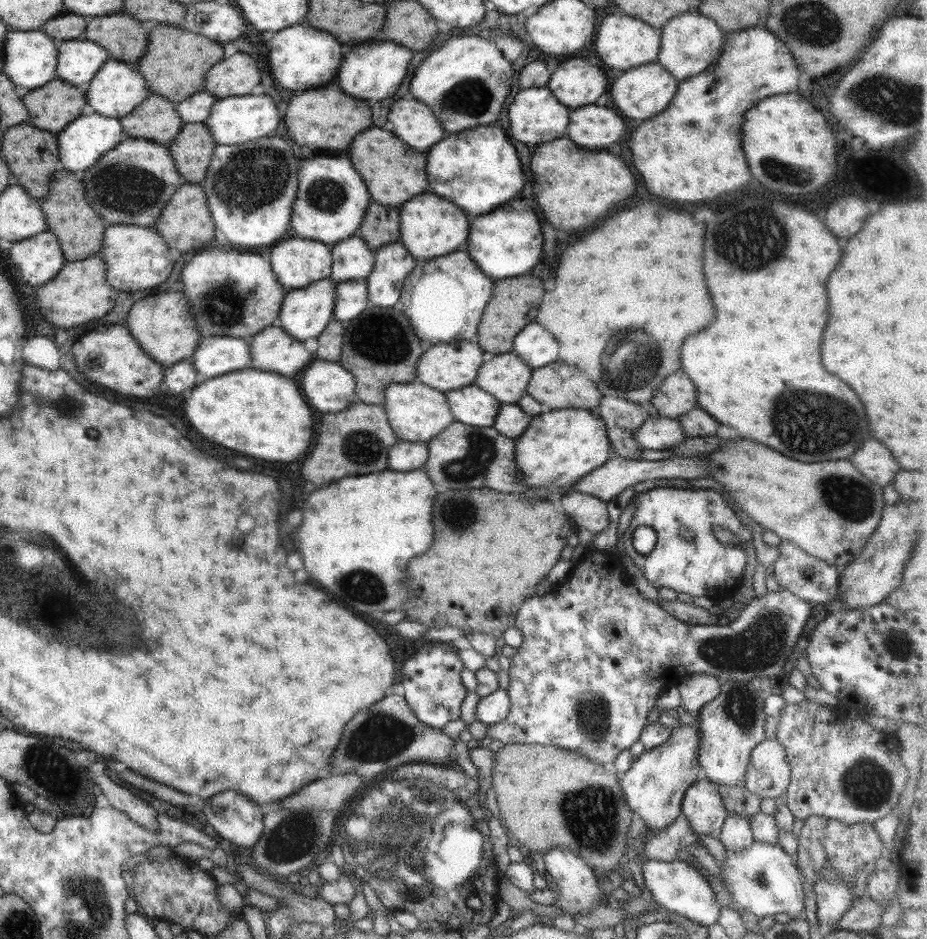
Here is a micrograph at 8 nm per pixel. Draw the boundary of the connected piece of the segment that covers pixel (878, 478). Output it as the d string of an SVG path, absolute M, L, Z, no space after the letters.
M863 440L853 456L849 456L849 462L861 472L861 474L872 482L885 486L893 480L895 472L899 470L889 450L875 442L875 440Z

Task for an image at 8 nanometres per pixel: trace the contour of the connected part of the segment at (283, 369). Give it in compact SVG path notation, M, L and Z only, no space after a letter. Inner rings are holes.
M277 323L254 334L248 349L251 368L283 376L299 372L311 360L302 343L291 338Z

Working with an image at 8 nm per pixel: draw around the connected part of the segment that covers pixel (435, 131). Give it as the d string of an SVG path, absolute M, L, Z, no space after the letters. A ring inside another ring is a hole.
M415 99L393 102L387 112L387 120L393 126L391 132L401 142L409 142L409 146L417 151L425 152L446 136L430 108Z

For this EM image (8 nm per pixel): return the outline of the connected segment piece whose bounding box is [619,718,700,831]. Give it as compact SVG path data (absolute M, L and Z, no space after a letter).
M693 718L693 722L686 726L679 724L677 729L670 732L669 739L664 744L644 751L631 763L629 770L619 777L619 787L627 808L643 820L648 831L663 830L680 815L683 794L697 781L700 766L697 759L699 739L695 724L697 718Z

